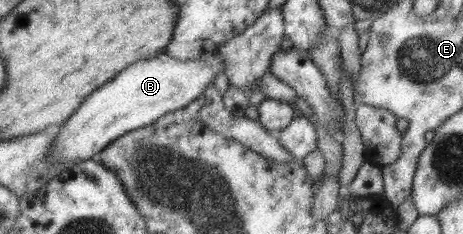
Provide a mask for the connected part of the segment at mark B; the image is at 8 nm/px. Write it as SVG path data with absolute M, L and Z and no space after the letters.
M217 49L204 51L194 61L176 61L173 57L160 52L156 57L144 59L121 69L110 81L91 91L80 102L80 105L61 123L57 134L52 138L50 156L47 165L56 165L57 161L73 161L73 159L93 159L117 137L130 130L141 128L162 117L163 113L180 109L189 104L195 97L201 95L202 90L212 84L212 78L218 71L223 72L223 63Z

